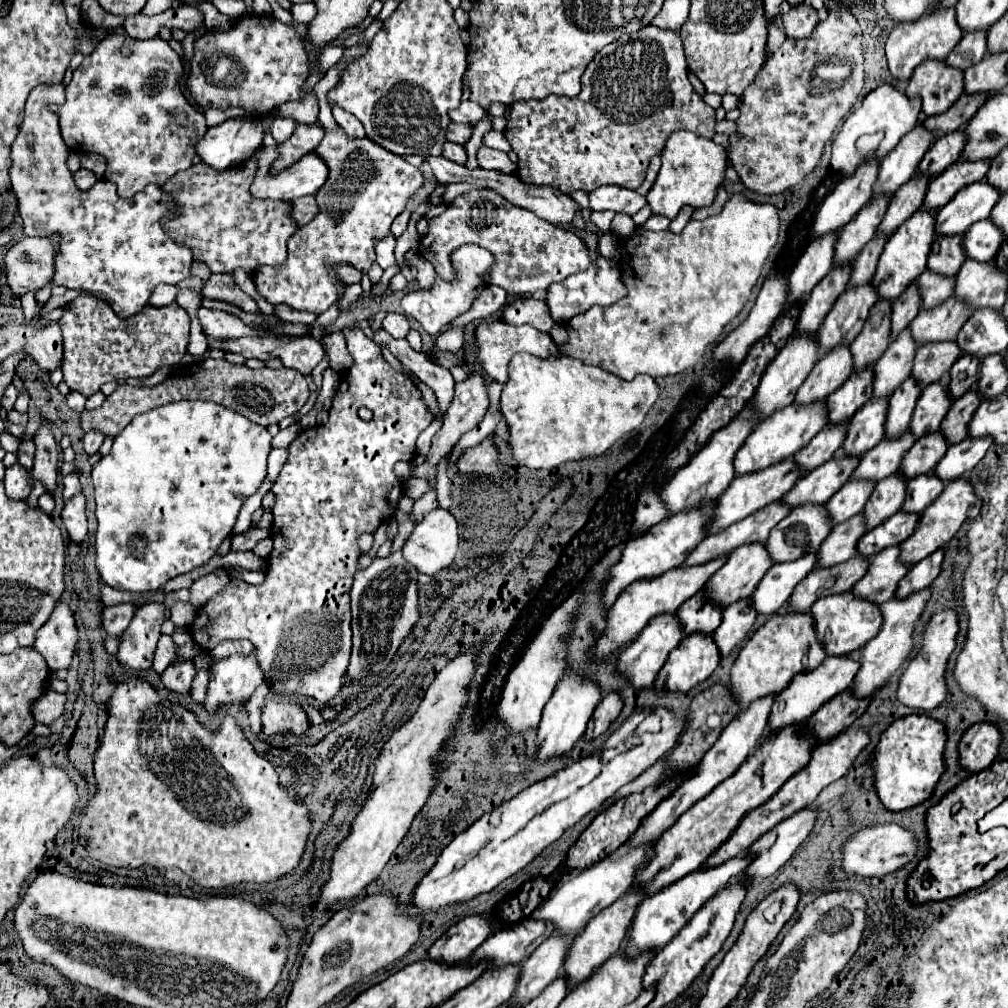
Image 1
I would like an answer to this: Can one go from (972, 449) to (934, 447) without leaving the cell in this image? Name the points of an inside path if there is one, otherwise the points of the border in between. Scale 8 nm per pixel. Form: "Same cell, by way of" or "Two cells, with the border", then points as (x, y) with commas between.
Two cells, with the border (934, 473), (935, 466), (937, 466), (937, 464), (941, 461), (941, 458), (945, 455), (945, 452), (947, 452), (947, 448), (950, 448), (951, 446)

